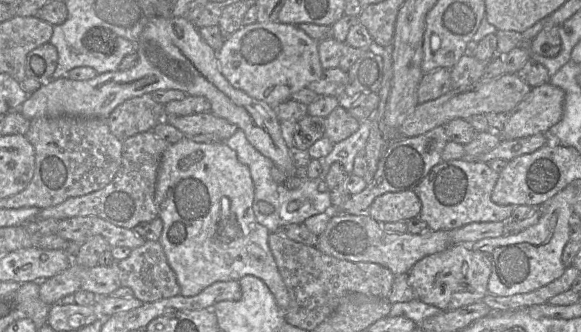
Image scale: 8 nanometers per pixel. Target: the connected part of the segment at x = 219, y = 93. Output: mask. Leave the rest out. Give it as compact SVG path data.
M182 17L157 18L151 20L135 43L138 63L125 71L114 71L97 74L94 78L84 81L61 77L42 85L29 95L20 106L19 111L28 120L37 117L56 118L61 116L96 117L107 119L112 111L124 101L139 97L157 90L176 89L190 96L202 96L211 104L211 113L235 124L242 130L250 144L262 155L269 158L283 173L291 173L291 150L286 146L280 131L280 122L274 112L264 101L254 99L244 91L234 88L220 72L216 52L201 37L198 28Z

